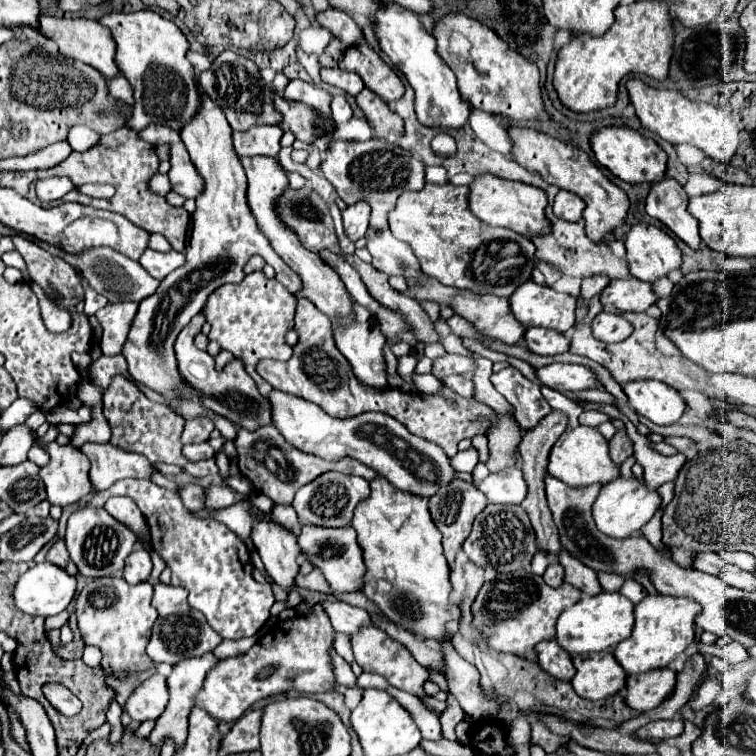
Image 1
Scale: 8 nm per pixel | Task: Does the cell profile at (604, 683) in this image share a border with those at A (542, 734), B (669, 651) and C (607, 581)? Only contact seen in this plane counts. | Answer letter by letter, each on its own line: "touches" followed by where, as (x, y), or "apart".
A: apart
B: touches (619, 662)
C: apart

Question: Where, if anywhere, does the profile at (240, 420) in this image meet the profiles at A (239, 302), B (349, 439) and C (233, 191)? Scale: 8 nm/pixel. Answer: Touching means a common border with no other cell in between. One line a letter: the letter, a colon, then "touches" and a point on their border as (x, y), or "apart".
A: touches (250, 376)
B: touches (270, 409)
C: touches (188, 383)

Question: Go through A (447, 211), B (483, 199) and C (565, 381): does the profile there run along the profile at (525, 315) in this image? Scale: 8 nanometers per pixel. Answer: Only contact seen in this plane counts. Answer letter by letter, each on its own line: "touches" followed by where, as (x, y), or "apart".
A: touches (518, 286)
B: apart
C: apart

